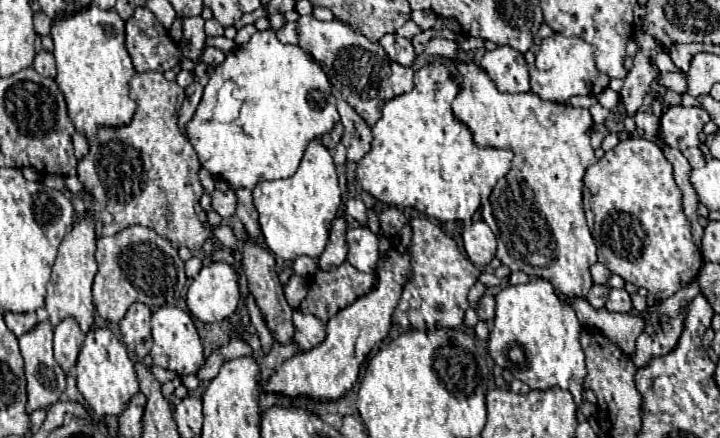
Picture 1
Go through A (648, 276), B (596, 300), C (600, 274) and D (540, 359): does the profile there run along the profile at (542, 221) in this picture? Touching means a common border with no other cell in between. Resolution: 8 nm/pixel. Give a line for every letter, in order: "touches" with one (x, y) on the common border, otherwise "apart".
A: touches (584, 211)
B: touches (589, 291)
C: touches (591, 274)
D: touches (553, 287)

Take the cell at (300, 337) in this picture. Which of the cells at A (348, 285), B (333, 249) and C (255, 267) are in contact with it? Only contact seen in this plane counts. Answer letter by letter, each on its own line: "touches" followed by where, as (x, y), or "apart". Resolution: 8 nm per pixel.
A: touches (313, 315)
B: apart
C: touches (293, 325)

